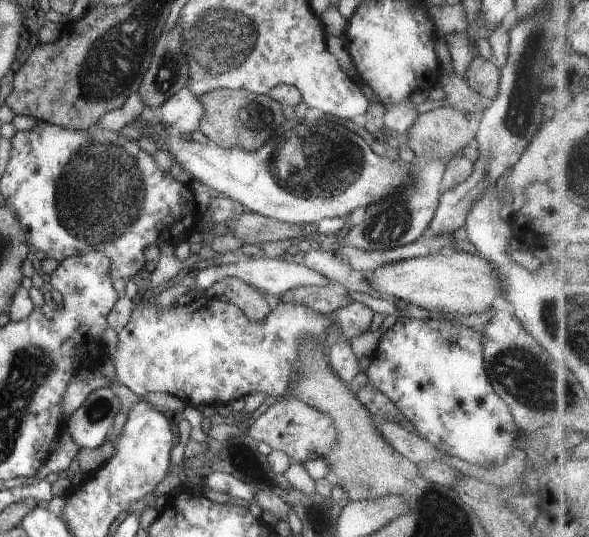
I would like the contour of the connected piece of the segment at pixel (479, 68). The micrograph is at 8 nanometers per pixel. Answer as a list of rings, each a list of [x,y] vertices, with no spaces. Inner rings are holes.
[[[479,54],[474,56],[470,62],[465,76],[468,85],[476,93],[492,100],[498,95],[500,79],[501,75],[497,64],[493,64],[489,59],[483,58]]]

